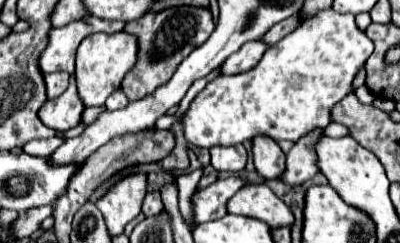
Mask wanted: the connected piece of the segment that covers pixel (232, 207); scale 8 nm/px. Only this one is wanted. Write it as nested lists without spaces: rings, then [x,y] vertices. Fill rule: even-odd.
[[[266,183],[244,187],[242,191],[238,191],[238,195],[234,195],[226,203],[226,209],[232,215],[260,219],[270,227],[282,227],[294,223],[290,207],[280,197],[276,197]]]

